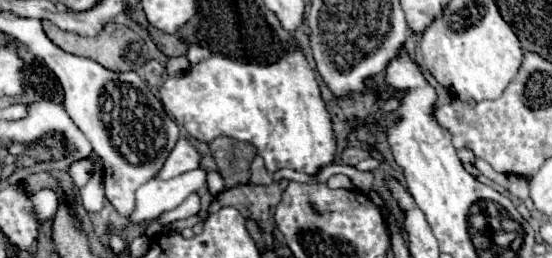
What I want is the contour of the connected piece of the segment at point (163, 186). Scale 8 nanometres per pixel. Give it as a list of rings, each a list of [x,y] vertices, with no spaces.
[[[196,168],[178,178],[160,180],[152,178],[136,192],[136,208],[130,216],[134,224],[142,224],[158,218],[160,214],[174,210],[182,200],[186,200],[192,192],[198,192],[206,184],[206,170]]]

